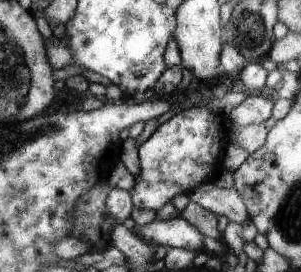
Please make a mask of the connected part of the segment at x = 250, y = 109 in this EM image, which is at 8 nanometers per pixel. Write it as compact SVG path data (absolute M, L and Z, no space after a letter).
M267 92L259 96L248 96L231 110L228 118L238 125L263 123L272 116L273 107L274 101Z

